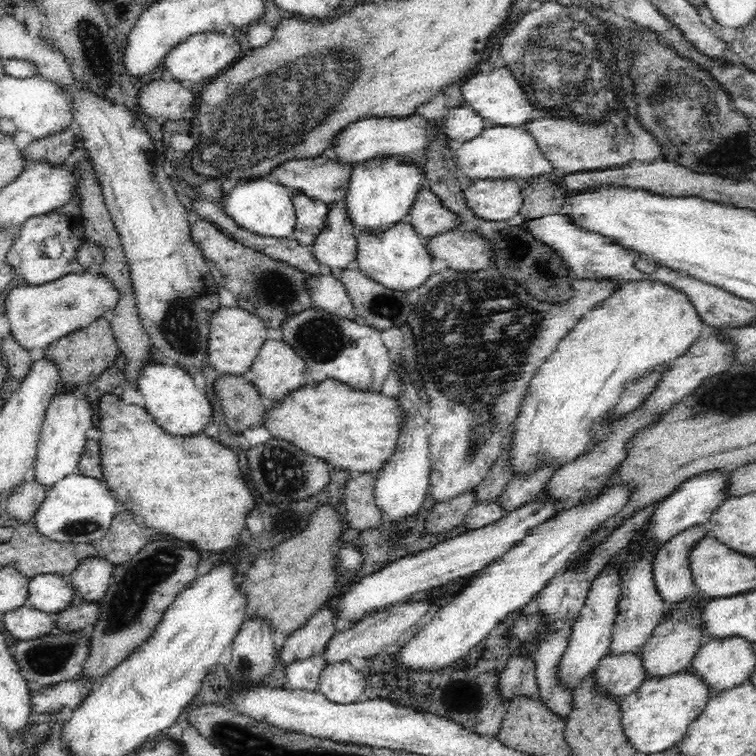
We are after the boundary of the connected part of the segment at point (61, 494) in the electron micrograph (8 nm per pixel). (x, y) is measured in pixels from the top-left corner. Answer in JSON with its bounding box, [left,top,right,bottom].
[33,472,117,543]

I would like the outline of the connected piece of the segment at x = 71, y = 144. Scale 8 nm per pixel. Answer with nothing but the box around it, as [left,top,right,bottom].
[23,126,79,164]

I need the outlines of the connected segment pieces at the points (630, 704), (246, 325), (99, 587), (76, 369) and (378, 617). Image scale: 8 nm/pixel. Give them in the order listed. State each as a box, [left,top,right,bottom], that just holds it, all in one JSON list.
[[621,670,712,753],[207,307,267,376],[68,558,115,603],[45,316,120,388],[323,599,432,664]]

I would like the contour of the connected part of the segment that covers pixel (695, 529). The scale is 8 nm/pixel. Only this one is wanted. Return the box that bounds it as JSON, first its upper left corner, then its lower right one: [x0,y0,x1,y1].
[654,522,709,604]

